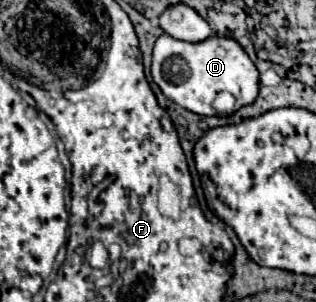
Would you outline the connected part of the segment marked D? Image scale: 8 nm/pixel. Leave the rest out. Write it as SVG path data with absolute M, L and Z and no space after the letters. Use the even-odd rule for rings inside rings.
M162 34L154 44L150 72L152 80L168 100L200 116L214 116L212 100L218 90L228 90L236 98L236 110L252 104L260 92L260 78L254 62L240 44L226 36L210 36L204 44L188 44Z

